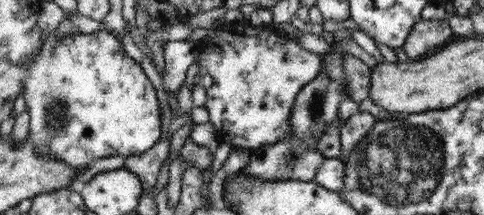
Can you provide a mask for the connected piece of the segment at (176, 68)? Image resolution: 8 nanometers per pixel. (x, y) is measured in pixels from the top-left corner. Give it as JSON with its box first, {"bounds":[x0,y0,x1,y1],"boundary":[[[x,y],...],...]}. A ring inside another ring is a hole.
{"bounds":[162,42,199,95],"boundary":[[[167,42],[167,46],[163,46],[165,60],[162,80],[166,93],[177,95],[179,87],[185,82],[187,68],[199,56],[199,43],[196,42]]]}

